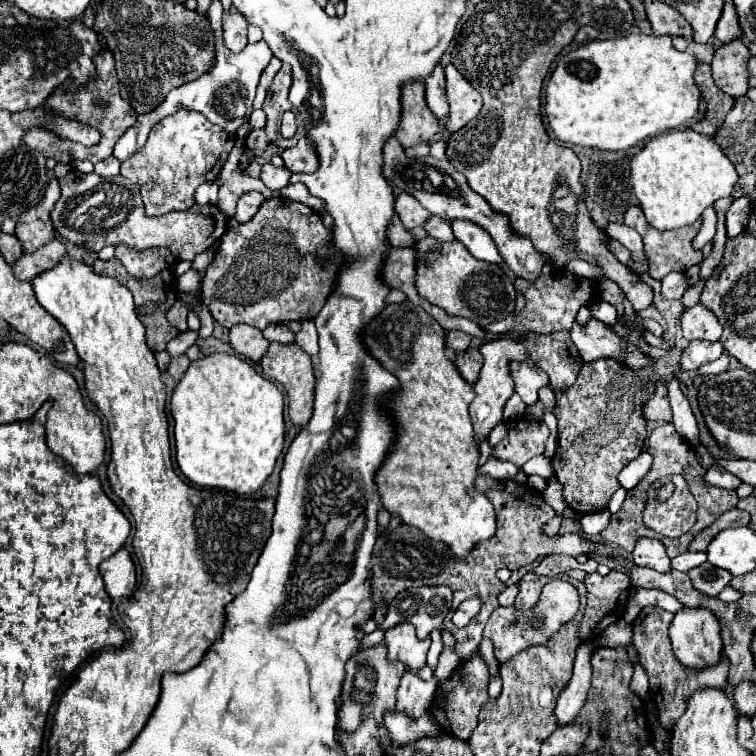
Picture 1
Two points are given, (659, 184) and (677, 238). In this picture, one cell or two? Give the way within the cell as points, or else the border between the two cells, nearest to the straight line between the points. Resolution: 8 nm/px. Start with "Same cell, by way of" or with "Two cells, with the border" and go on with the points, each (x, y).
Two cells, with the border (639, 206), (642, 208), (648, 223), (659, 230), (684, 228), (701, 218)

